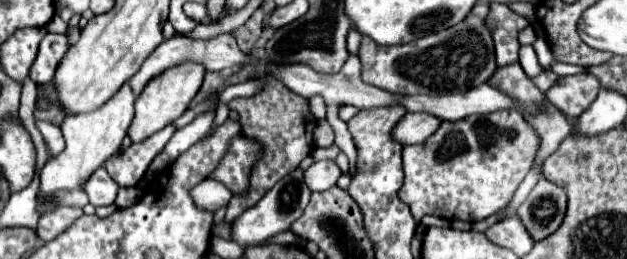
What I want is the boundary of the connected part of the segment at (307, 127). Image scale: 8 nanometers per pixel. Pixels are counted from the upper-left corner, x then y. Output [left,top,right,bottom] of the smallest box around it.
[225,76,315,222]

